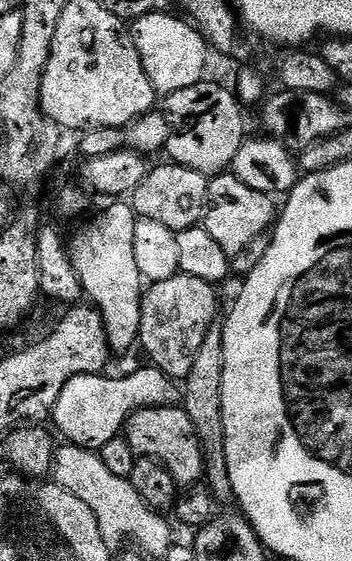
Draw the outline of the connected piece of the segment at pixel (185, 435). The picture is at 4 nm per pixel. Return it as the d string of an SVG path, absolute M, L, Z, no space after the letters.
M177 405L151 406L137 409L125 422L123 436L138 457L155 459L175 479L179 487L192 487L205 475L205 456L199 435L183 407Z

